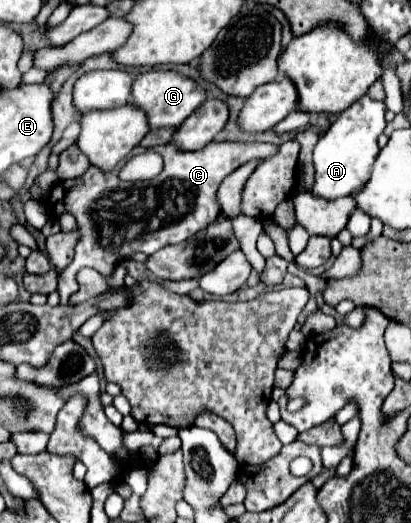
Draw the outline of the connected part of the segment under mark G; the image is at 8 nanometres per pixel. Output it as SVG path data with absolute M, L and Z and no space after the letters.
M150 70L150 72L140 74L132 82L130 104L138 106L140 110L146 112L150 130L158 130L158 128L178 128L178 124L182 124L182 120L186 120L204 102L204 98L206 98L204 90L190 78L186 78L178 72Z

